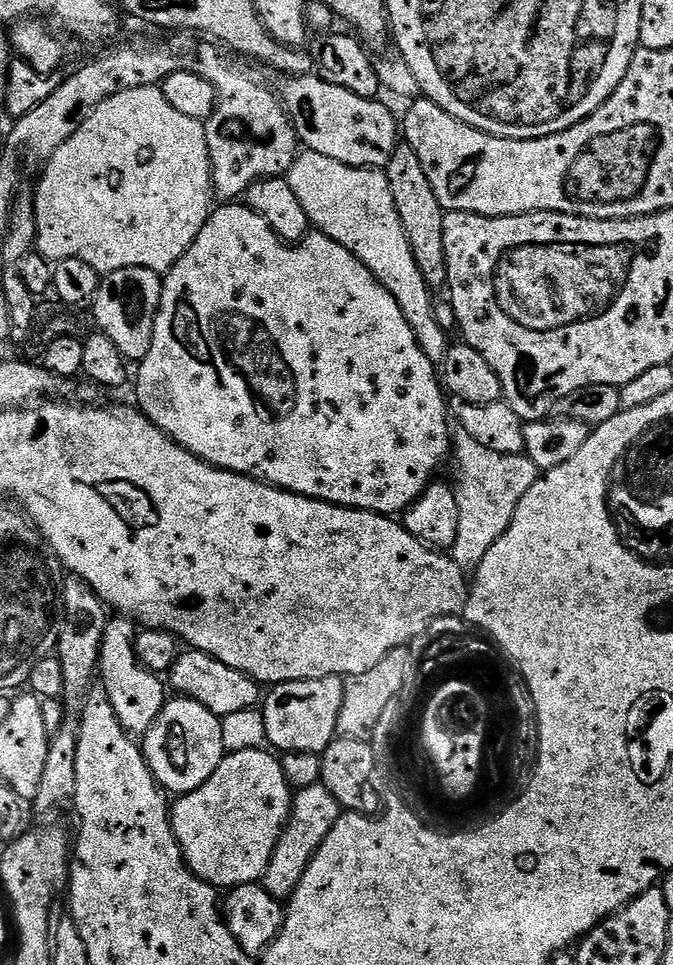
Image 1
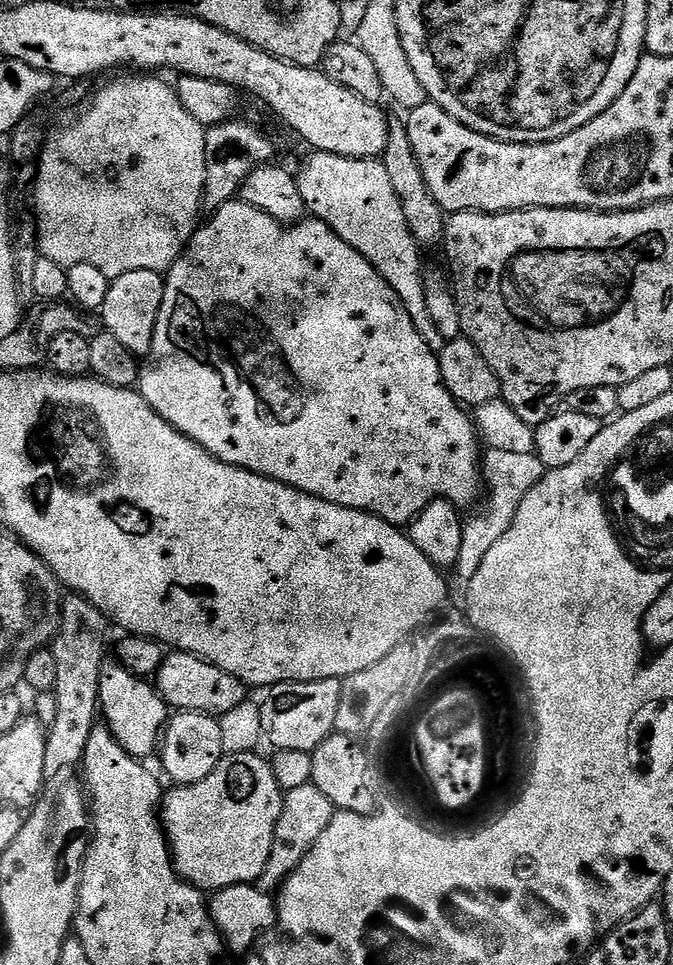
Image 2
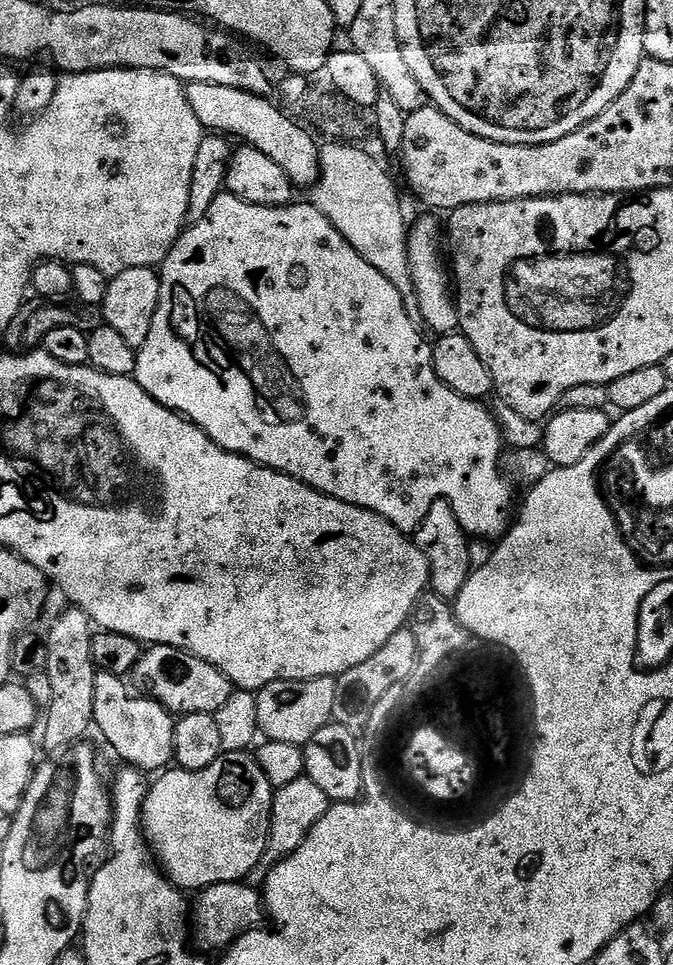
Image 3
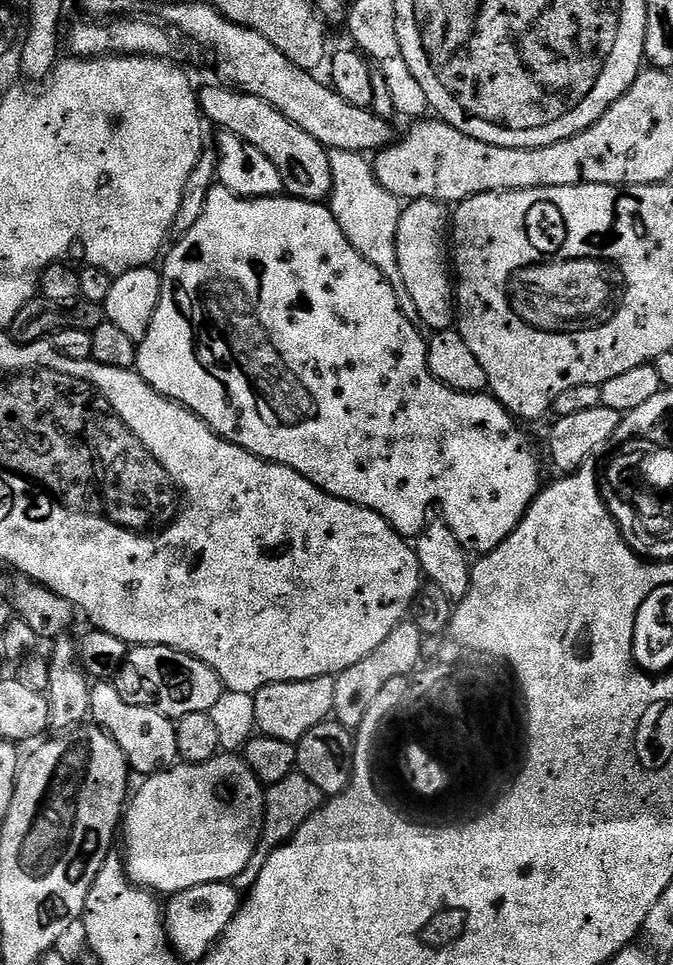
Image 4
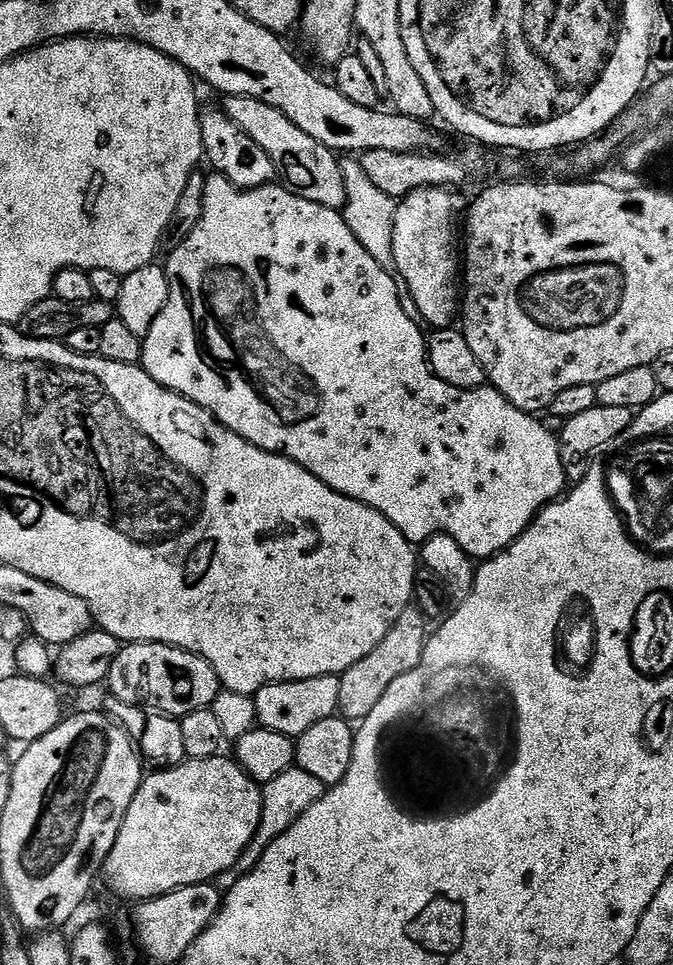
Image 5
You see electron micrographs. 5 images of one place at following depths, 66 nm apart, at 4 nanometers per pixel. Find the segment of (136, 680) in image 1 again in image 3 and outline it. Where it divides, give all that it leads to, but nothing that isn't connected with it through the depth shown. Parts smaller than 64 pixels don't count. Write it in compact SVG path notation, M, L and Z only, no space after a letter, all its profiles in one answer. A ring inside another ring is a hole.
M97 671L94 678L95 731L104 735L105 742L124 759L125 765L138 768L145 774L159 773L174 760L176 726L173 713L167 712L160 703L143 694L128 693L120 684L123 683L110 682L107 672Z

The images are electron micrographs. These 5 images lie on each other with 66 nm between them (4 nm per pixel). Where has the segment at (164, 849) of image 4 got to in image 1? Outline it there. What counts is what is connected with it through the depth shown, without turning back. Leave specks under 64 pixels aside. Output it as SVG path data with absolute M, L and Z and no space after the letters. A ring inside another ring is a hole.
M255 748L227 753L218 770L214 770L198 790L181 795L177 799L180 801L171 805L172 829L188 869L217 890L263 881L266 866L270 866L270 858L292 813L293 795L294 790L286 782L283 763L271 751Z

